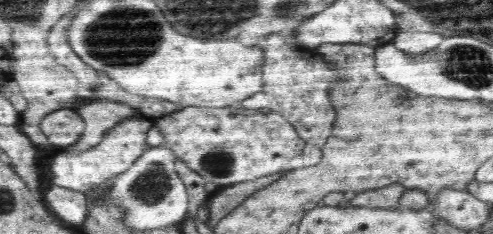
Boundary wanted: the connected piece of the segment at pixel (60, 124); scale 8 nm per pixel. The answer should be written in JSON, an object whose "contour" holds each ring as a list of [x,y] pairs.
{"contour":[[[59,109],[48,114],[38,125],[43,134],[48,137],[48,142],[58,146],[58,150],[64,150],[66,146],[72,146],[78,142],[84,130],[84,120],[70,109]]]}

